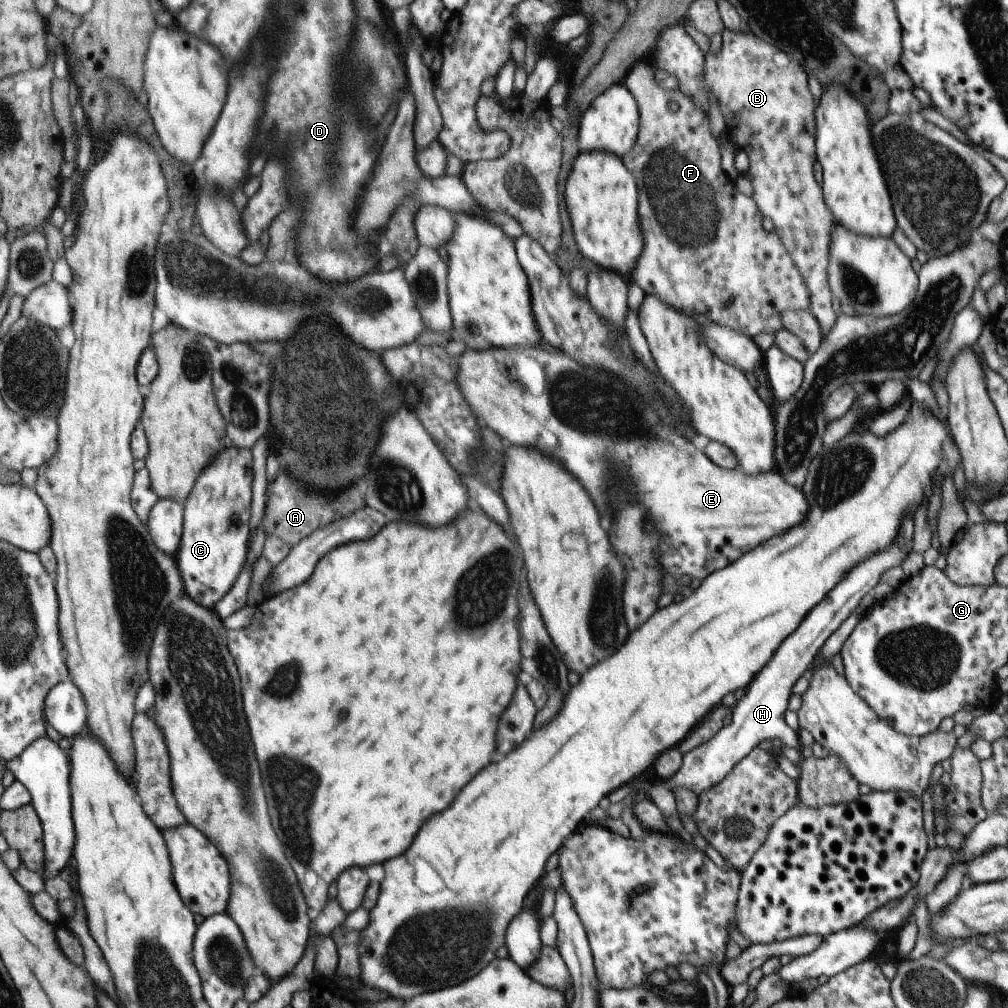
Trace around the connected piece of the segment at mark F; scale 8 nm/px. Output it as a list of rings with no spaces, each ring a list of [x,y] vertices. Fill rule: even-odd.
[[[649,60],[642,61],[640,64],[629,67],[624,79],[624,85],[628,88],[628,92],[634,96],[639,110],[639,134],[632,148],[632,152],[628,152],[623,158],[623,164],[628,168],[628,171],[634,176],[637,188],[639,191],[638,200],[638,216],[640,216],[640,228],[644,234],[644,250],[640,260],[636,262],[636,268],[632,270],[631,279],[636,283],[648,296],[658,296],[664,304],[668,306],[678,307],[680,312],[696,312],[696,314],[705,314],[715,322],[716,325],[730,327],[735,331],[740,331],[742,334],[753,338],[758,333],[765,332],[775,335],[778,331],[784,329],[781,314],[791,310],[808,311],[811,306],[809,298],[809,290],[804,282],[803,276],[800,274],[799,268],[793,261],[793,258],[788,254],[786,247],[782,244],[780,237],[776,231],[767,231],[763,227],[764,215],[757,207],[755,200],[740,192],[736,192],[734,188],[734,180],[728,178],[720,166],[720,148],[719,142],[710,131],[710,121],[708,116],[702,114],[702,110],[698,110],[694,106],[694,102],[689,97],[684,96],[680,90],[665,90],[654,80],[654,72],[656,68],[652,66]],[[671,102],[678,104],[677,112],[672,112],[669,109]]]

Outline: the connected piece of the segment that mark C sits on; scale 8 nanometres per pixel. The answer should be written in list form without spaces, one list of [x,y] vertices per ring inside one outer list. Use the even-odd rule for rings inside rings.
[[[228,442],[224,452],[218,452],[216,458],[212,460],[212,464],[208,464],[208,468],[204,468],[200,472],[188,500],[183,503],[183,532],[178,553],[174,557],[182,584],[184,584],[185,595],[204,608],[214,610],[215,605],[232,588],[246,562],[246,554],[249,552],[252,539],[249,524],[253,481],[251,450],[236,448],[236,446],[232,446],[231,442]]]

